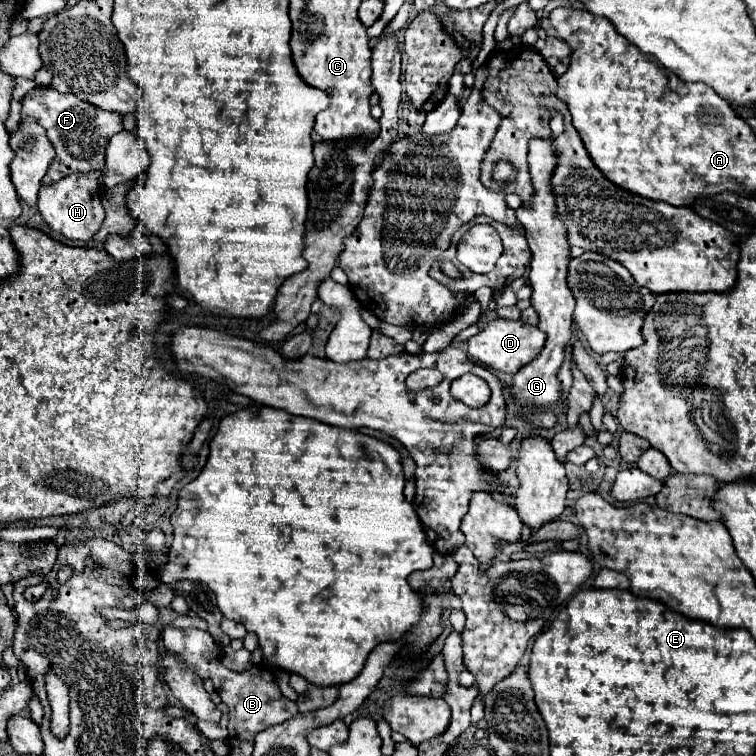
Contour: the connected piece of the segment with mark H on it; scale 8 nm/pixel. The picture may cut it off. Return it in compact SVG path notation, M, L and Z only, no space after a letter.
M101 173L69 175L49 187L41 187L37 207L39 207L43 221L57 235L63 235L65 239L73 239L73 241L89 241L97 233L97 229L101 227L105 219L101 195L99 195L99 177Z

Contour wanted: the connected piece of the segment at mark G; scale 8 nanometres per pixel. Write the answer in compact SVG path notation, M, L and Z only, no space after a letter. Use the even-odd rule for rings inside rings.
M533 139L533 143L529 143L529 171L531 171L531 183L533 183L537 195L535 195L533 207L515 209L515 217L525 227L525 237L527 237L529 249L533 253L531 271L529 271L529 283L533 289L531 307L539 315L537 327L547 333L545 347L537 355L537 359L523 365L513 375L511 395L513 395L513 403L519 407L549 407L561 399L557 371L563 365L565 347L569 345L569 341L573 337L571 317L573 317L573 309L575 309L575 299L569 291L567 279L565 279L565 271L567 271L567 263L569 263L571 255L569 255L569 245L565 243L565 225L557 219L553 191L549 191L549 175L553 171L553 161L555 161L555 153L553 153L553 147L549 141Z

